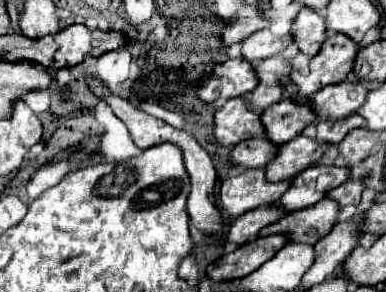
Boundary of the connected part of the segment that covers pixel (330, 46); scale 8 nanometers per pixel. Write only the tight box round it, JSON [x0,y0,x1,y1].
[291,35,359,97]

